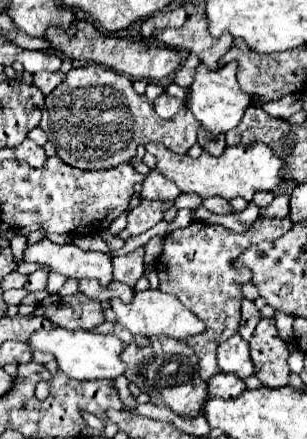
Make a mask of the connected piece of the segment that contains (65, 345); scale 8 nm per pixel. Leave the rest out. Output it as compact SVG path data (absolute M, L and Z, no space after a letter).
M51 328L51 330L37 330L31 338L29 344L33 350L41 352L51 352L57 358L59 368L75 380L101 380L101 378L117 378L125 374L125 364L121 362L121 352L123 352L123 342L113 336L113 334L95 334L89 330L67 330L67 328Z

